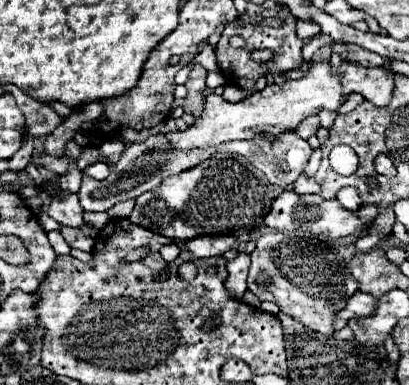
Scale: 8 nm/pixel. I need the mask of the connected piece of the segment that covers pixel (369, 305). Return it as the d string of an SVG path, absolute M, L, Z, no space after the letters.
M357 290L357 292L349 298L345 310L341 310L341 312L337 314L337 320L341 322L341 328L345 328L345 324L347 324L351 318L365 318L365 316L375 314L377 302L379 302L379 300L377 300L375 296Z

